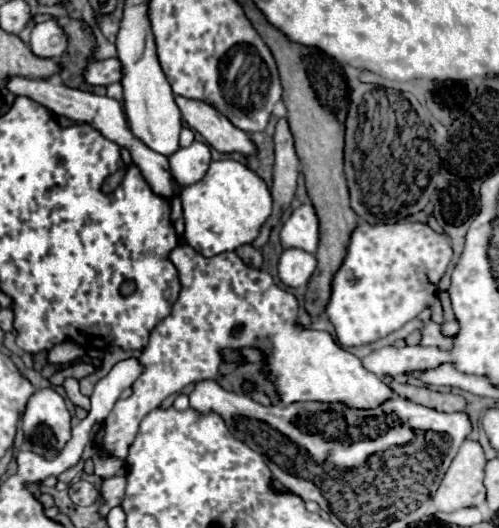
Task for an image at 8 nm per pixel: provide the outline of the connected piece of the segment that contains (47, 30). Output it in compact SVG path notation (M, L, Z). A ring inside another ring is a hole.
M55 20L41 22L31 32L31 50L39 58L59 58L67 50L67 34Z

